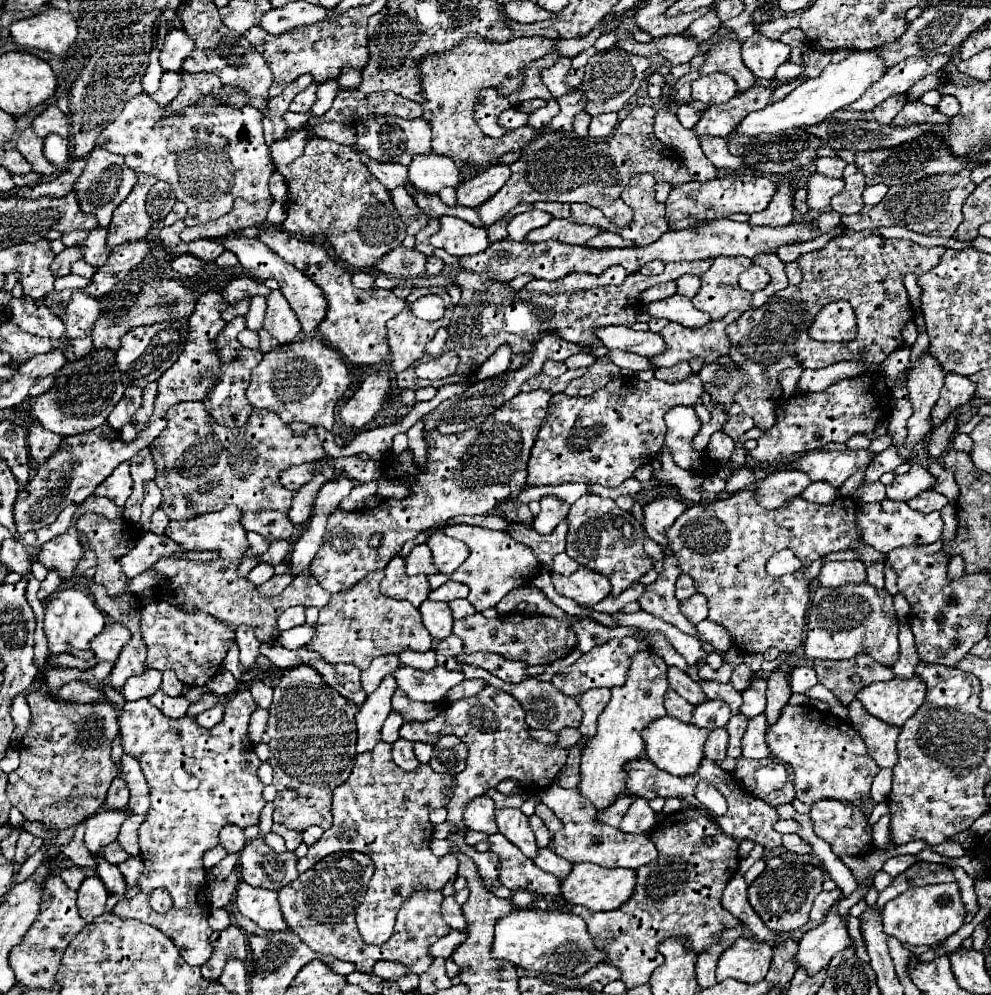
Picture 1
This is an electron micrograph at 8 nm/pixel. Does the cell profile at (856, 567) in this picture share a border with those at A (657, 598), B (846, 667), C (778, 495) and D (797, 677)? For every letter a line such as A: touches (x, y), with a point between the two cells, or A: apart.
A: apart
B: apart
C: apart
D: apart

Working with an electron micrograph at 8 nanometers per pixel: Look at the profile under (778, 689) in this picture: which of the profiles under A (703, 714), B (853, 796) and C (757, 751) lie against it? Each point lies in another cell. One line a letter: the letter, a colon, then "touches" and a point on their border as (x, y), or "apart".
A: apart
B: touches (778, 716)
C: touches (765, 720)

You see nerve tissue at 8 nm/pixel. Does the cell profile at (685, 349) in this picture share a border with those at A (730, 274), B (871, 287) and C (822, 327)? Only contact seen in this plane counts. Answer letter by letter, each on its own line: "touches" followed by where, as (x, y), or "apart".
A: touches (727, 313)
B: touches (727, 334)
C: apart

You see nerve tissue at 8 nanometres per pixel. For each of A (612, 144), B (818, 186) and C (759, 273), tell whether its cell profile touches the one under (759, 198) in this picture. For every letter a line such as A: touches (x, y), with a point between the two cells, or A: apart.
A: touches (681, 183)
B: apart
C: apart

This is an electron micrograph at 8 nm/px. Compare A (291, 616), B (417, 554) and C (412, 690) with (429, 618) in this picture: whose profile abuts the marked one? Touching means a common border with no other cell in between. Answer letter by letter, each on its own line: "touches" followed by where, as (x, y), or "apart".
A: apart
B: apart
C: apart

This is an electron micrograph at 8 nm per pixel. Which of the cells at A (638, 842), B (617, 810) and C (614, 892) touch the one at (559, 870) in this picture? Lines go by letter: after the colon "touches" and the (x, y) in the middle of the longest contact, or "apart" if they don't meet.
A: touches (561, 856)
B: apart
C: touches (568, 873)

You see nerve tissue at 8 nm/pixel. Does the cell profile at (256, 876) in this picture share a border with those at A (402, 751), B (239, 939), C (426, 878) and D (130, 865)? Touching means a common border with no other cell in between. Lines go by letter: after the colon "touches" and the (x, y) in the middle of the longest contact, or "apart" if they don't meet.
A: apart
B: apart
C: touches (296, 866)
D: apart

